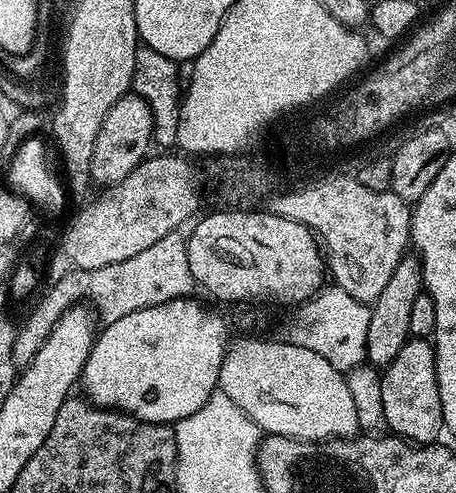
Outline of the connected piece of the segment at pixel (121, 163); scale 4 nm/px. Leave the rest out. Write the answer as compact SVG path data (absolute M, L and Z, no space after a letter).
M127 93L123 99L116 101L116 105L112 105L112 109L108 109L104 117L96 145L92 149L91 180L97 186L99 183L102 189L109 189L124 181L124 177L128 177L128 173L132 173L132 169L136 169L151 154L153 138L152 109L148 109L141 95Z

